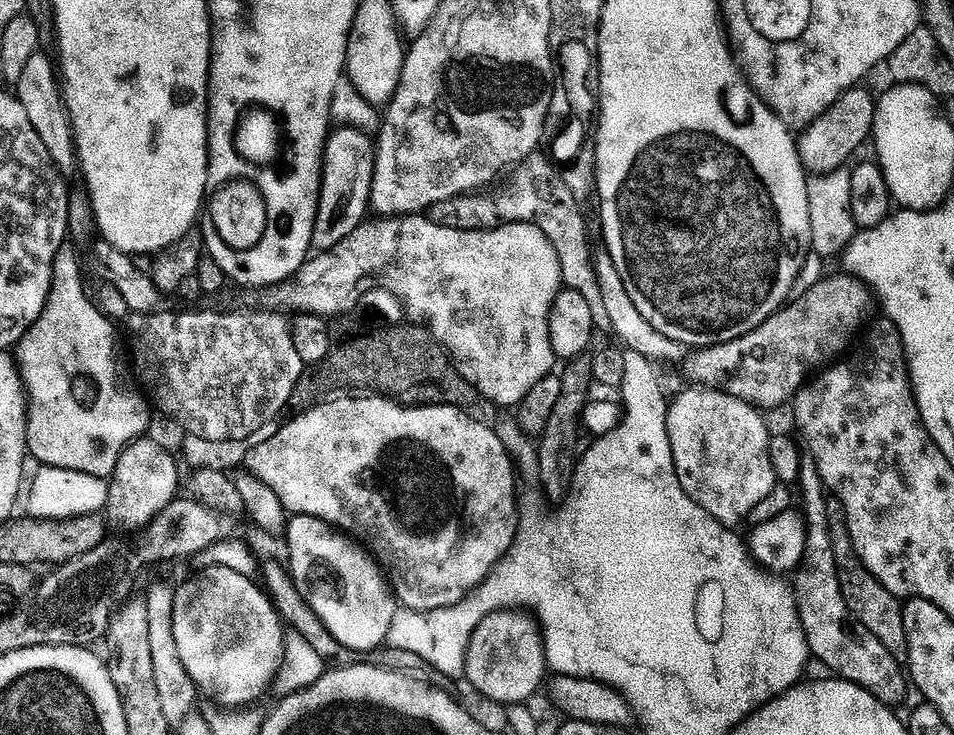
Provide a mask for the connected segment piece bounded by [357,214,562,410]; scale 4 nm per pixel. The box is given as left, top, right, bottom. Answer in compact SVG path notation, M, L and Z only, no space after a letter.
M424 214L392 216L387 218L388 220L376 218L372 220L376 228L369 228L365 222L357 229L360 236L368 236L368 232L384 232L384 264L380 264L380 268L388 268L388 272L384 272L384 276L388 276L388 286L384 292L395 297L401 307L408 311L409 320L429 332L433 340L448 353L448 359L455 364L462 378L466 378L466 382L473 384L477 393L485 401L491 401L504 410L505 408L515 409L536 383L553 375L552 363L557 363L558 360L556 353L552 351L550 342L550 310L554 304L554 298L560 293L562 287L558 254L550 238L546 238L546 234L542 234L542 230L538 230L536 224L501 224L499 228L491 228L488 231L468 231L459 226L436 228L435 222L427 220L428 218Z

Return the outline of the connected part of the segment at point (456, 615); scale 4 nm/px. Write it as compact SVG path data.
M480 587L468 593L465 600L453 605L452 608L430 610L429 612L415 612L401 607L388 631L387 647L398 650L410 650L410 654L418 654L427 662L429 669L441 672L444 676L464 676L468 643L474 630L482 618L495 611L488 600L484 600L484 591Z

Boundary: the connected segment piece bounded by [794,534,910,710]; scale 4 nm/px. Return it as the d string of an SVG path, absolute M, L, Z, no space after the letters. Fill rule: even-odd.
M808 535L804 559L794 576L794 591L796 604L800 607L800 621L808 639L809 653L815 659L817 656L832 671L829 673L833 677L862 686L867 692L874 694L878 702L893 710L899 709L899 704L908 696L908 688L910 692L909 677L901 661L894 659L886 646L878 642L878 638L861 634L850 623L850 608L842 598L840 571L836 568L836 551L831 536Z

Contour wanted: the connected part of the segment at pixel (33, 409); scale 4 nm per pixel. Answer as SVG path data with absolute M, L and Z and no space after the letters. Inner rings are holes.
M65 242L58 250L46 306L34 326L19 337L20 349L14 356L28 394L28 451L31 459L44 464L45 469L60 468L108 478L128 445L148 432L150 404L139 391L131 392L120 381L120 368L116 365L116 328L84 293L84 272L76 252L77 245L71 242Z

